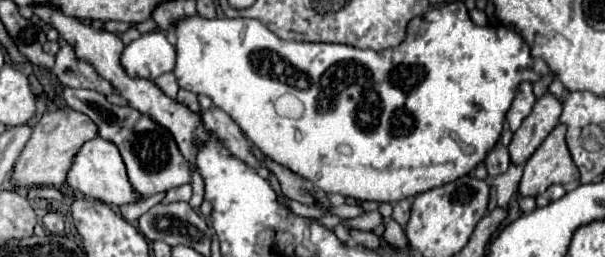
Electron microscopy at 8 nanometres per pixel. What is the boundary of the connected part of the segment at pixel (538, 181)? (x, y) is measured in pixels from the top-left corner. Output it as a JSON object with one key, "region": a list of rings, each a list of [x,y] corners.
{"region":[[[557,124],[545,142],[525,162],[519,184],[521,196],[539,196],[551,184],[569,184],[579,180],[579,170],[565,144],[565,126]]]}

